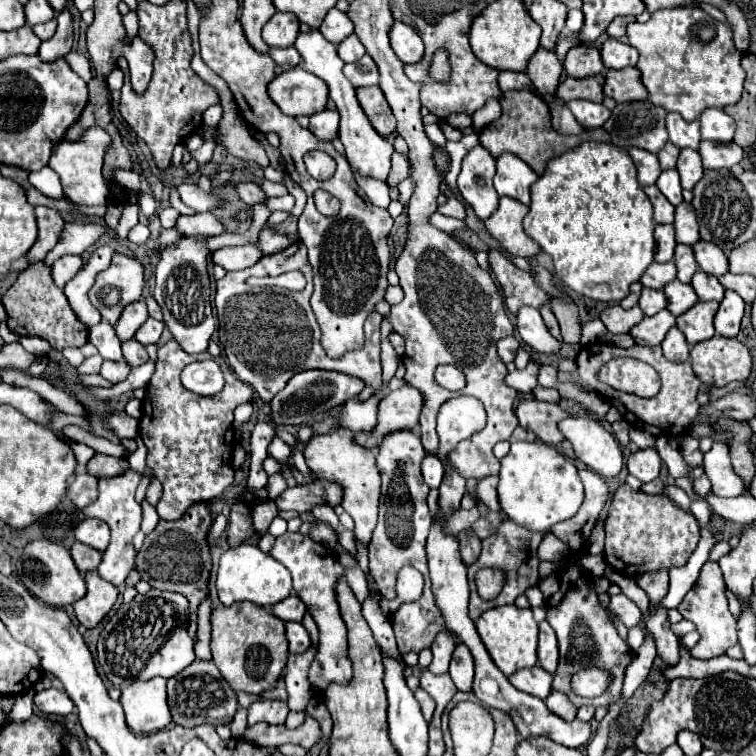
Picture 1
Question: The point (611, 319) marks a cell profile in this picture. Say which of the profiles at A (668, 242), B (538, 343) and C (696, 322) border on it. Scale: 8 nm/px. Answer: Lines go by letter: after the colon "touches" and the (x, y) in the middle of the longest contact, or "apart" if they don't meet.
A: apart
B: apart
C: apart

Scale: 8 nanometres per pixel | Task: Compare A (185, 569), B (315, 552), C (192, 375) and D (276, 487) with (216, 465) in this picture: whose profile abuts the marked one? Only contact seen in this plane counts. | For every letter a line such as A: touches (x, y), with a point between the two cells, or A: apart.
A: touches (185, 512)
B: apart
C: touches (195, 392)
D: apart

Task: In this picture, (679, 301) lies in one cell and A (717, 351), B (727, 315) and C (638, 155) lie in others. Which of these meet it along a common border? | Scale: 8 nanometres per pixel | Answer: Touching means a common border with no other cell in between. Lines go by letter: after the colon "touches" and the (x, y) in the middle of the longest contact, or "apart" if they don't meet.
A: apart
B: apart
C: apart

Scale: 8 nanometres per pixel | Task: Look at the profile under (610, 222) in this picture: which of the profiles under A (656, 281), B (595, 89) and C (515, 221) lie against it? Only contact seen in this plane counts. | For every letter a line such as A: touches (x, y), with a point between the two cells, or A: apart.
A: touches (646, 269)
B: apart
C: touches (527, 232)

